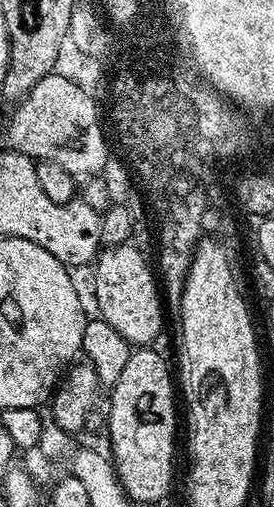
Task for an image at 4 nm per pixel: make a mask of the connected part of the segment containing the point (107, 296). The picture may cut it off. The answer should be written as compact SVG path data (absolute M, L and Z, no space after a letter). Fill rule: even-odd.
M115 245L104 250L95 265L100 320L106 321L133 347L149 347L161 333L163 297L154 266L133 246Z

